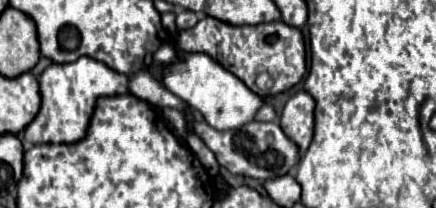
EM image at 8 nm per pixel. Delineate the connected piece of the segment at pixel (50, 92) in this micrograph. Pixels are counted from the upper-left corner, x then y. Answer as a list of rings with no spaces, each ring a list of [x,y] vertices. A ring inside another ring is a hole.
[[[81,56],[69,64],[51,64],[43,70],[39,78],[41,88],[41,108],[37,116],[27,124],[23,136],[31,144],[47,144],[47,142],[61,142],[73,144],[85,138],[93,108],[97,98],[101,96],[117,96],[129,92],[129,78],[97,62],[89,56]]]

